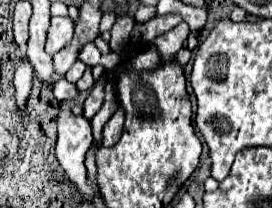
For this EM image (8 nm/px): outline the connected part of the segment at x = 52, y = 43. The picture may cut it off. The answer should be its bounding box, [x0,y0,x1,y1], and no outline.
[45,17,73,55]

